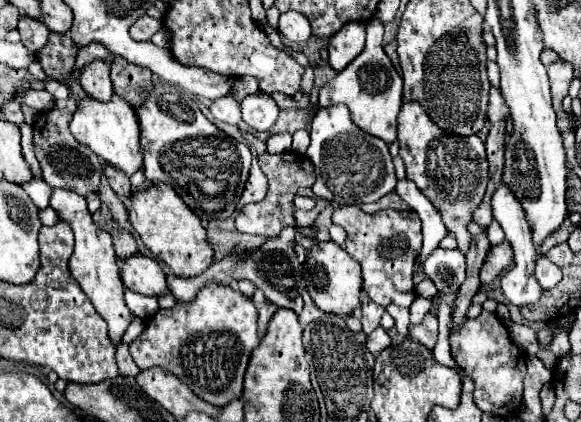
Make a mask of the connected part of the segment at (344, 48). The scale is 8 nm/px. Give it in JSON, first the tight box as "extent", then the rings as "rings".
{"extent":[328,23,364,73],"rings":[[[348,23],[328,41],[328,65],[340,73],[364,49],[364,23]]]}

